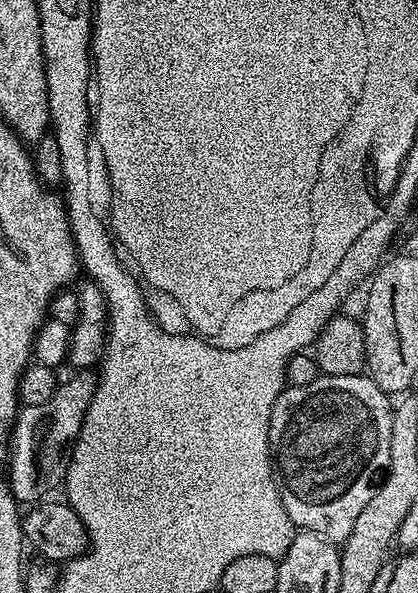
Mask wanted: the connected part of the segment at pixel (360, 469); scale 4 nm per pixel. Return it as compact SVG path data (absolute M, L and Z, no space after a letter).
M360 374L358 376L325 376L316 375L316 380L311 380L308 384L295 384L284 387L283 393L275 399L275 405L269 418L269 446L271 447L271 467L275 483L279 486L279 497L289 514L292 525L296 529L304 532L315 532L318 536L323 536L332 544L339 546L349 538L349 534L356 524L361 510L365 510L365 505L373 499L376 488L381 483L381 477L386 473L389 462L389 434L391 433L391 413L393 404L388 393L382 392L375 385L370 376Z

